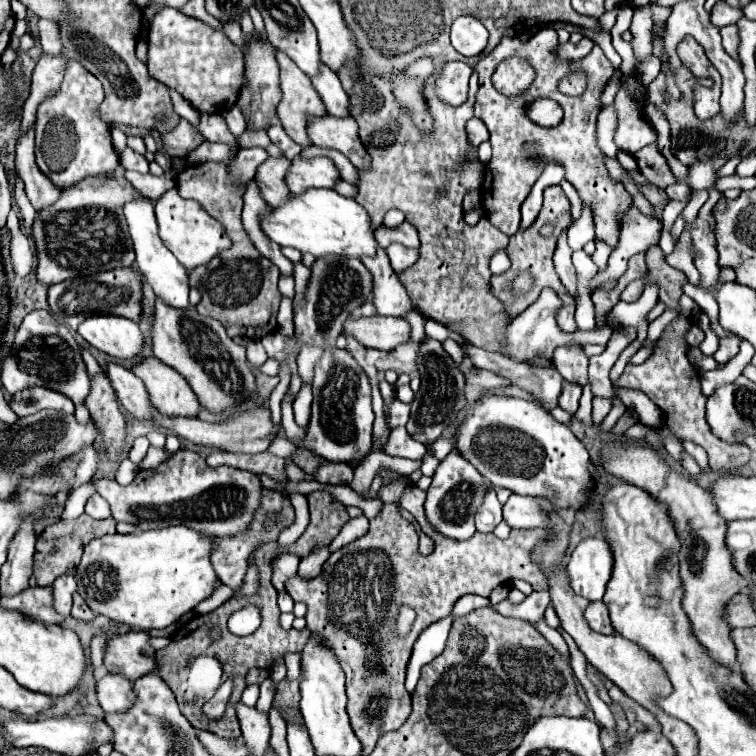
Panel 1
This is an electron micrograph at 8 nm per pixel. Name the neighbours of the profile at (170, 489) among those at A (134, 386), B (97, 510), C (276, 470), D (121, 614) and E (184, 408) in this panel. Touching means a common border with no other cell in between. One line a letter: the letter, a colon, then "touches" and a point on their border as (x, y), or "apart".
A: apart
B: touches (105, 501)
C: touches (230, 466)
D: touches (176, 525)
E: apart

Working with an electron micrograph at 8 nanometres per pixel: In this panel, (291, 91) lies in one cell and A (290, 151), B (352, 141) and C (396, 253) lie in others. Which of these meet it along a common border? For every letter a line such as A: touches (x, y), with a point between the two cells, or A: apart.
A: touches (289, 135)
B: touches (306, 124)
C: apart

